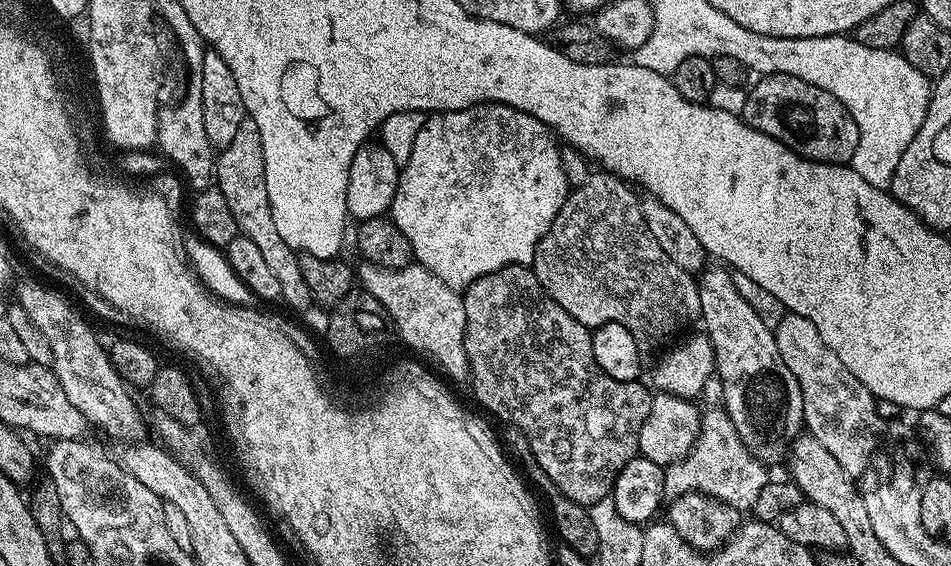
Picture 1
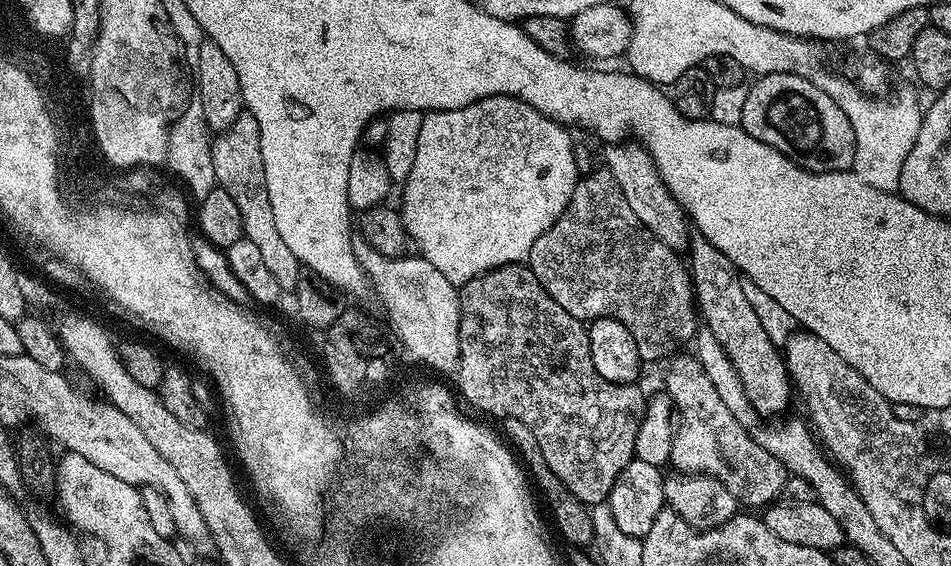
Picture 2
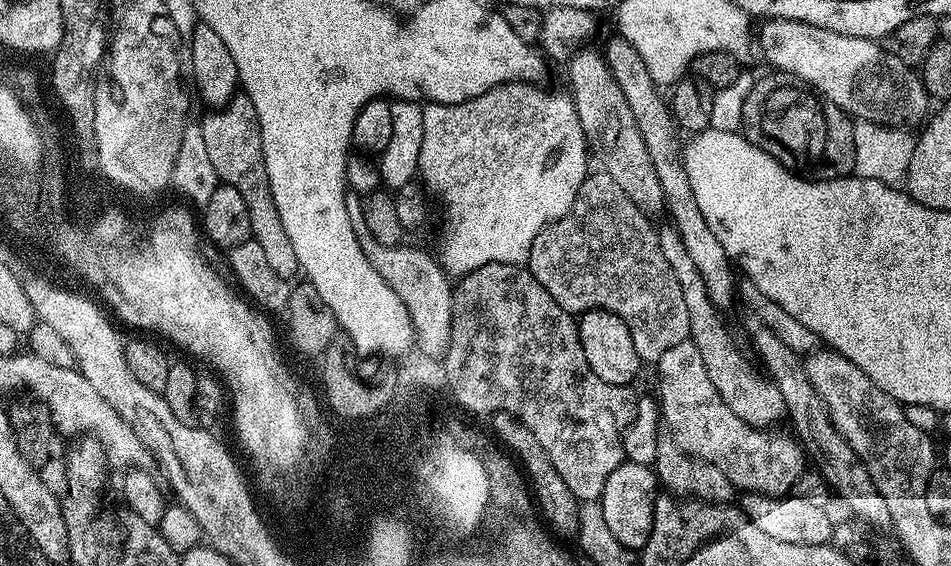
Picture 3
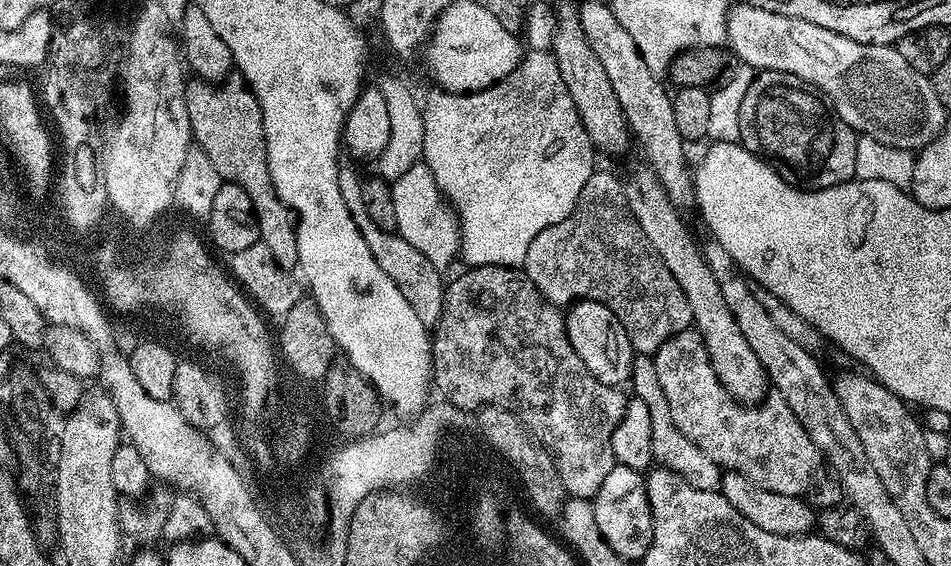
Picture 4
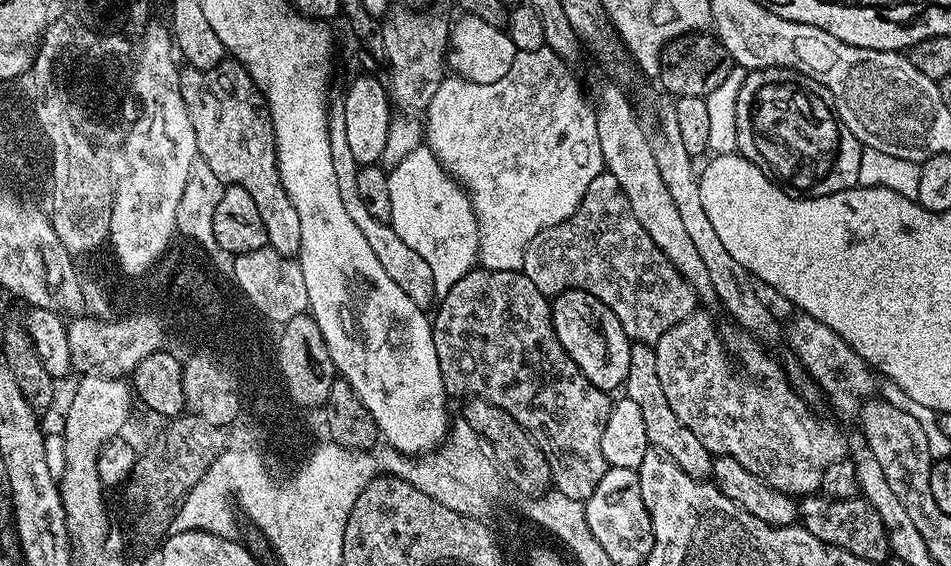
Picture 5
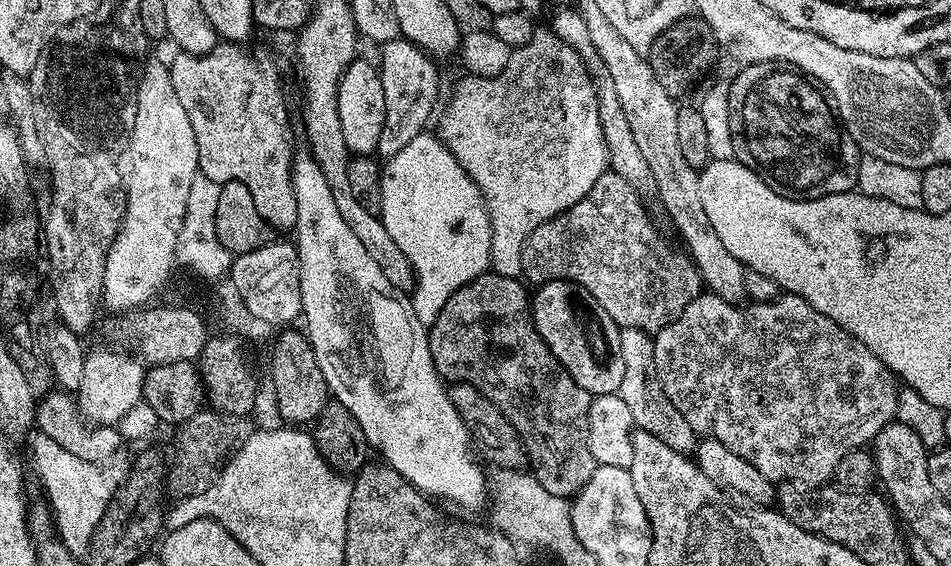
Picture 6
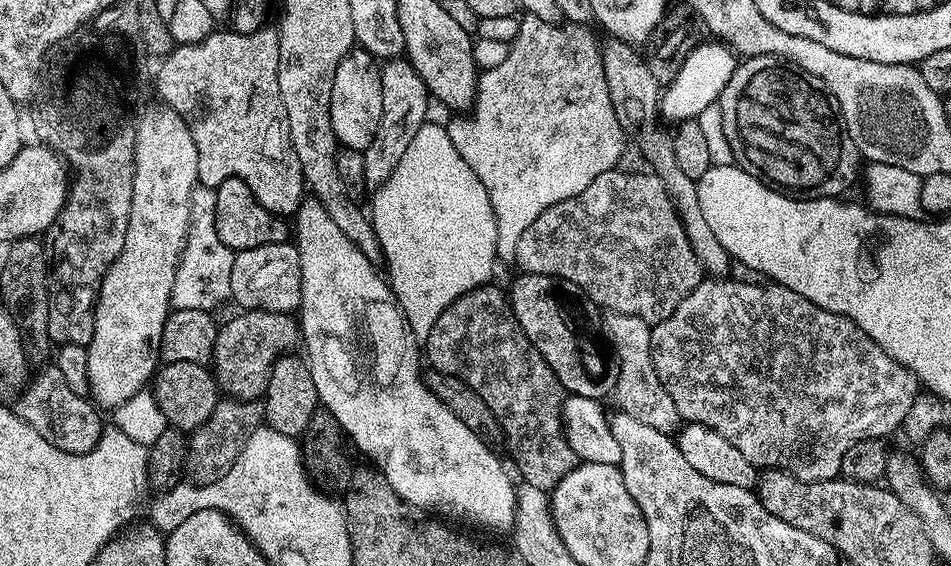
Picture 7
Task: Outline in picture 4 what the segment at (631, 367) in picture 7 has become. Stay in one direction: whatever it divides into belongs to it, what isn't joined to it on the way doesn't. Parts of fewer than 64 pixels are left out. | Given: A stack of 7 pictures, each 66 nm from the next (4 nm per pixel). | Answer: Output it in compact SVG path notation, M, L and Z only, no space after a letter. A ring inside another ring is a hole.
M635 355L632 362L630 385L634 388L635 399L646 403L650 415L651 450L653 459L664 468L678 474L690 486L707 492L719 491L723 469L706 452L698 449L694 442L686 438L671 417L670 405L659 381L655 359L651 355Z

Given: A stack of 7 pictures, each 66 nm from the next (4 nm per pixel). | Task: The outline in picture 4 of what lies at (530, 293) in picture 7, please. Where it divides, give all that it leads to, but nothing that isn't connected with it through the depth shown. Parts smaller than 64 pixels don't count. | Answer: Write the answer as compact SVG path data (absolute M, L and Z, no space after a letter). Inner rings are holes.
M577 300L567 309L564 325L570 338L570 346L574 346L574 354L586 362L586 370L598 378L598 382L620 386L632 375L634 351L622 322L615 317L614 310L602 306L602 302L593 300Z

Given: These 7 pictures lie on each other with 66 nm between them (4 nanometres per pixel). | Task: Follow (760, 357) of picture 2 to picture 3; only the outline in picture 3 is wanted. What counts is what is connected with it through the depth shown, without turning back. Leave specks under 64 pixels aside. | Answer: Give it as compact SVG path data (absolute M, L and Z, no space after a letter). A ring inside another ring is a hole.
M613 36L613 40L602 48L602 55L630 106L630 114L634 114L634 122L638 122L638 130L642 134L642 142L646 142L646 150L650 150L650 162L654 162L654 170L658 170L658 182L662 182L667 215L672 215L671 227L682 238L682 246L686 246L690 259L702 274L702 282L706 282L709 298L715 302L717 308L728 310L732 304L732 296L734 300L738 276L726 250L722 250L722 242L714 238L714 230L706 226L706 218L702 218L702 210L698 210L698 202L694 202L694 190L690 190L690 178L686 178L682 159L682 140L679 140L681 137L678 135L676 119L672 116L669 101L660 97L661 89L654 78L650 78L650 70L646 70L642 58L638 58L638 50L634 50L634 46L630 46L630 42L626 42L623 36Z

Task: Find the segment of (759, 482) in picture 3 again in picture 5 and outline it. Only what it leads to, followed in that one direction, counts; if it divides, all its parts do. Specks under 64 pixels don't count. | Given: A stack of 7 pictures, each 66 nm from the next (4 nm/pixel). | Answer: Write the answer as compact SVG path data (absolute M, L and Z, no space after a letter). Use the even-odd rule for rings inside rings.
M711 311L692 312L688 318L667 330L654 345L659 381L671 409L679 422L702 442L713 457L729 456L734 458L734 462L742 462L750 474L790 496L803 498L815 493L822 482L822 474L826 474L826 466L845 459L843 438L834 429L823 428L808 413L807 402L792 389L783 370L770 357L746 357L744 373L736 376L736 368L724 349L724 340L708 312Z

